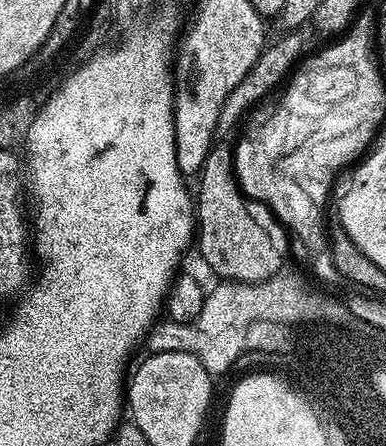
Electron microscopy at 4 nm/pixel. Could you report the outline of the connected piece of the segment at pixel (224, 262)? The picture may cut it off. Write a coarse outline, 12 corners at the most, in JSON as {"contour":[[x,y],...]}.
{"contour":[[234,151],[207,155],[198,245],[224,281],[260,283],[289,256],[285,226],[244,192]]}

